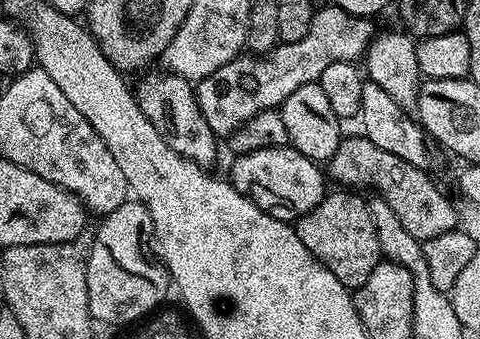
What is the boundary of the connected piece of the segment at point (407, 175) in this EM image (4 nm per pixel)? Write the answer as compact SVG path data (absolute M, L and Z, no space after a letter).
M362 134L351 136L348 140L347 137L340 139L337 150L329 162L330 179L332 176L333 179L343 183L340 185L350 186L355 190L372 188L370 191L374 195L381 196L385 202L389 202L393 214L397 214L397 218L401 218L401 226L405 226L405 230L409 230L409 234L413 234L413 238L417 238L421 242L429 238L437 238L437 234L454 232L460 227L458 210L443 197L442 190L427 175L428 173L424 169L409 166L409 162L401 162L401 158L397 158L397 154L389 154L389 150L381 150L381 146L373 146L373 142L369 142L367 137Z

